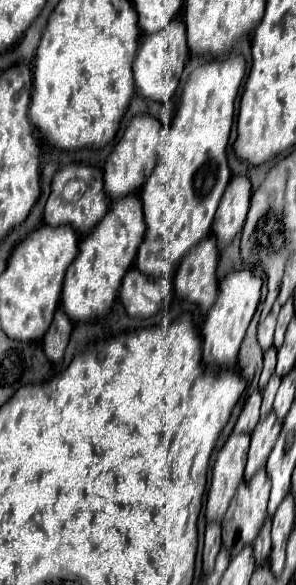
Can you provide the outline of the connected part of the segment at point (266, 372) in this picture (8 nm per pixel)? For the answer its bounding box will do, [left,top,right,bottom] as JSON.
[259,348,277,390]

